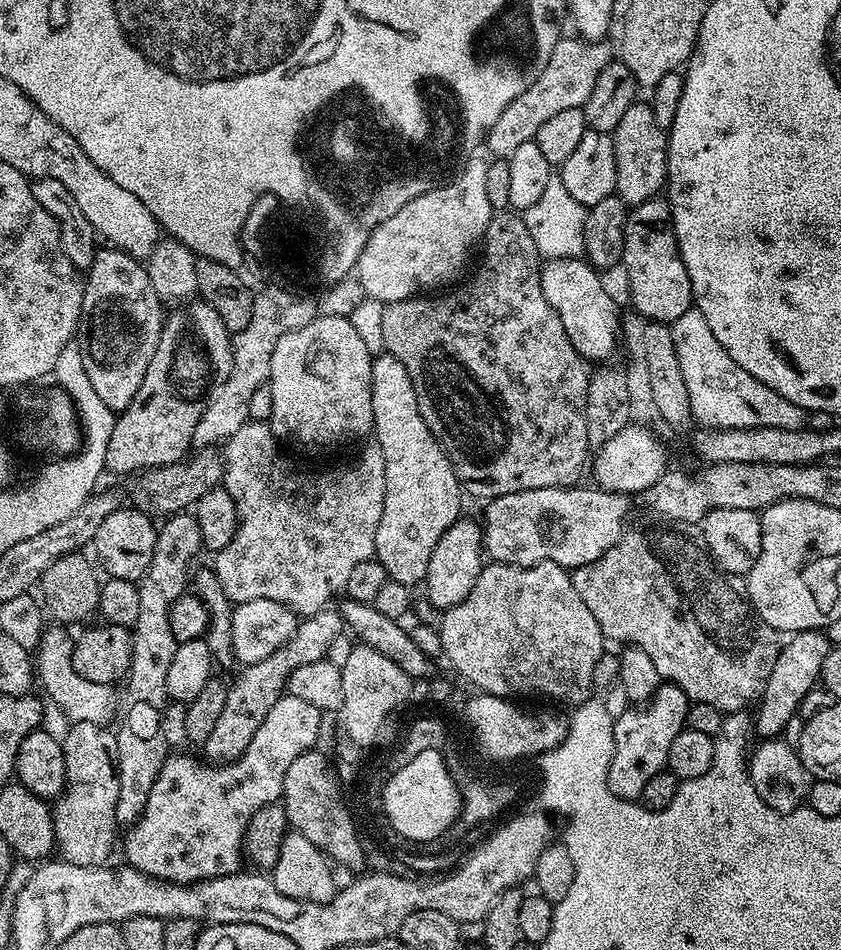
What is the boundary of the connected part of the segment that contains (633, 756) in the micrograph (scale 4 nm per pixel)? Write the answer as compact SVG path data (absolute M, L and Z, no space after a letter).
M667 682L643 706L632 706L630 710L615 717L614 750L609 755L607 785L616 797L637 801L646 783L667 767L670 745L686 726L690 701L680 687Z

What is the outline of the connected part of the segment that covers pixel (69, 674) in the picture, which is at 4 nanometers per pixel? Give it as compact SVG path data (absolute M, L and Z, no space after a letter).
M52 626L43 633L39 647L34 652L35 671L38 673L38 680L44 683L48 691L47 699L53 701L66 714L66 718L72 724L78 722L94 722L95 724L107 725L108 719L112 716L112 692L108 686L102 686L98 682L86 682L78 670L74 670L72 661L73 637L67 636L65 629L60 626Z

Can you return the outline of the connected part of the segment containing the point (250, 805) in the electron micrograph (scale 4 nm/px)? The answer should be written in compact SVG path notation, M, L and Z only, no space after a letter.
M285 694L270 706L270 714L266 714L262 726L254 730L250 746L246 746L244 753L234 762L212 763L200 761L196 756L169 755L154 782L154 790L150 790L142 814L127 829L128 837L124 840L127 863L151 879L173 884L194 884L197 880L210 880L213 876L229 876L241 871L240 859L243 861L246 856L246 833L252 815L283 797L284 775L293 765L294 758L317 747L320 719L320 709L310 706L310 702L302 702L302 698Z

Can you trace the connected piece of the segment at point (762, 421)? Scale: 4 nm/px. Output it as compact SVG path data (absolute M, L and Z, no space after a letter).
M688 309L670 327L692 417L698 424L709 429L780 427L797 431L809 423L809 413L782 398L782 394L770 390L770 386L758 382L758 378L746 374L746 370L722 350L722 342L714 338L714 332L700 311Z

